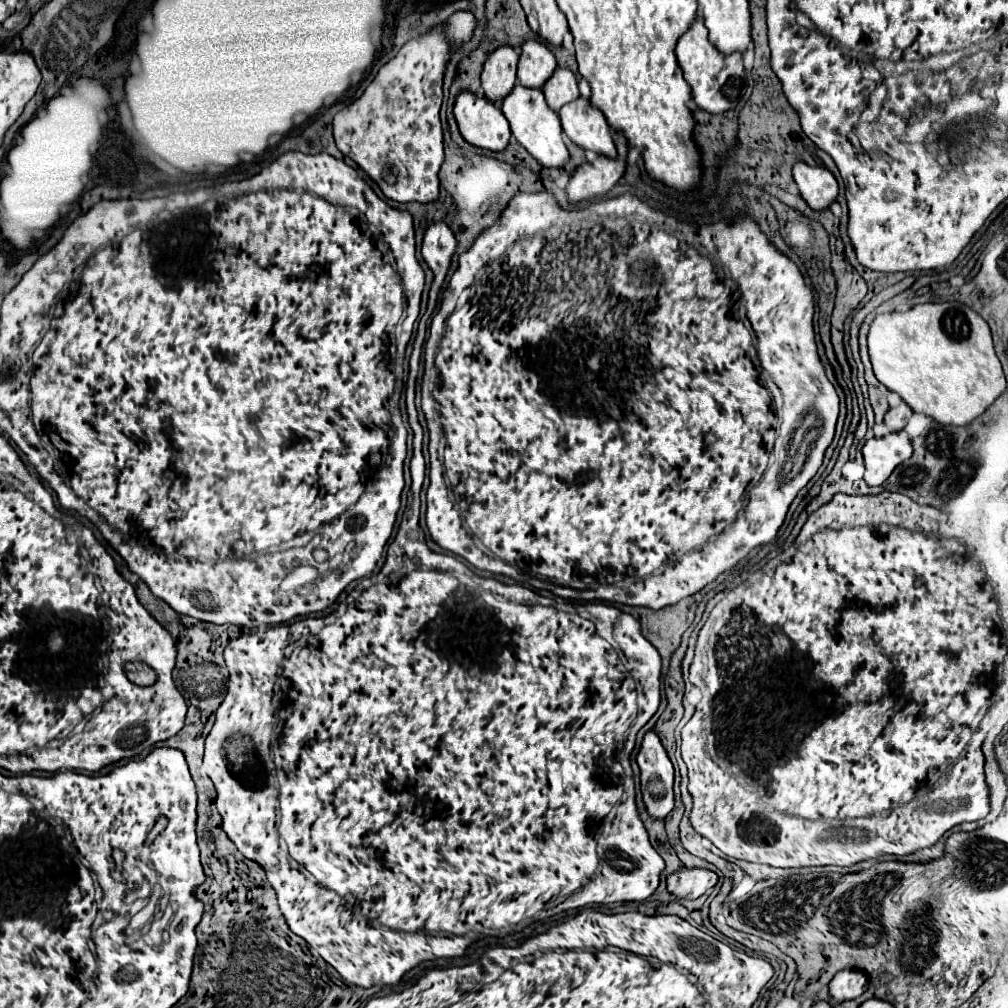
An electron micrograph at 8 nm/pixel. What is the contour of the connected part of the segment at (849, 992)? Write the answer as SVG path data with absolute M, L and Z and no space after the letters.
M840 970L830 982L830 996L836 1002L854 1000L868 988L868 978L860 970Z

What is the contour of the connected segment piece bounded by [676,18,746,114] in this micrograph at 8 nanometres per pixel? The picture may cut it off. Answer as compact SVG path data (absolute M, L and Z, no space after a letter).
M700 18L690 26L690 30L678 40L676 44L676 58L678 64L684 72L684 80L692 88L692 98L698 104L698 108L710 112L710 114L722 114L728 110L734 110L740 98L744 96L746 84L744 84L744 66L742 66L742 56L732 54L724 58L710 42L706 36L706 26Z

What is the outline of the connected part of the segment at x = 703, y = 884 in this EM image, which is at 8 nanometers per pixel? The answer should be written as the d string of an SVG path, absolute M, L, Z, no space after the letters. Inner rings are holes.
M682 868L680 872L670 874L666 880L668 880L670 894L674 894L676 898L694 900L694 898L700 898L702 894L706 894L710 888L714 888L714 884L718 882L718 876L712 870Z

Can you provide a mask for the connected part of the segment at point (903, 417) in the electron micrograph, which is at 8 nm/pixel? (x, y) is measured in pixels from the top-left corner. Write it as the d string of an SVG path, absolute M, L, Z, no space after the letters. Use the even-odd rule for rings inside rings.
M902 402L898 408L890 408L886 412L884 422L886 422L886 426L888 426L890 432L900 432L900 430L904 430L906 422L910 420L910 416L912 416L912 410L908 408L908 404Z

